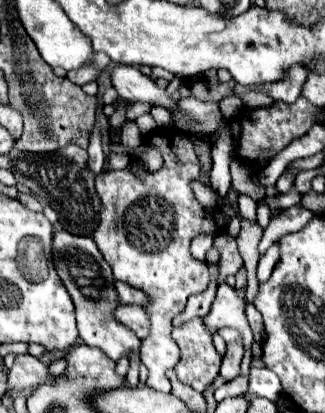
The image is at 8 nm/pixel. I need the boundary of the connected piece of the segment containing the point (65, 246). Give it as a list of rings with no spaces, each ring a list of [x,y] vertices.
[[[54,230],[52,260],[54,260],[56,272],[62,280],[62,284],[66,286],[68,294],[72,296],[80,338],[88,346],[94,346],[94,348],[100,348],[102,352],[106,352],[114,362],[120,356],[128,356],[132,350],[138,350],[140,338],[134,336],[128,328],[122,328],[122,324],[116,324],[116,318],[112,316],[112,310],[118,302],[116,290],[114,290],[114,278],[112,278],[110,266],[100,256],[100,250],[96,248],[94,240],[90,236],[76,236],[66,230]]]

